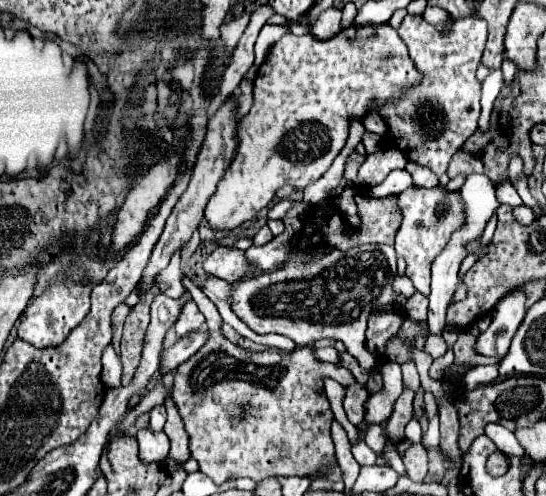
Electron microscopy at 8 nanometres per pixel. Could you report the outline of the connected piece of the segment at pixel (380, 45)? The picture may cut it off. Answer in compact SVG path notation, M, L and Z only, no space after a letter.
M390 23L380 25L352 25L342 29L332 39L316 39L314 35L284 35L268 53L254 79L254 105L238 127L238 151L228 171L218 183L216 193L206 205L206 221L214 231L232 231L266 207L276 191L284 185L304 189L318 181L334 157L342 151L348 139L350 121L364 117L374 109L380 111L388 99L400 99L410 89L420 85L424 75L408 57L408 49L398 31Z

